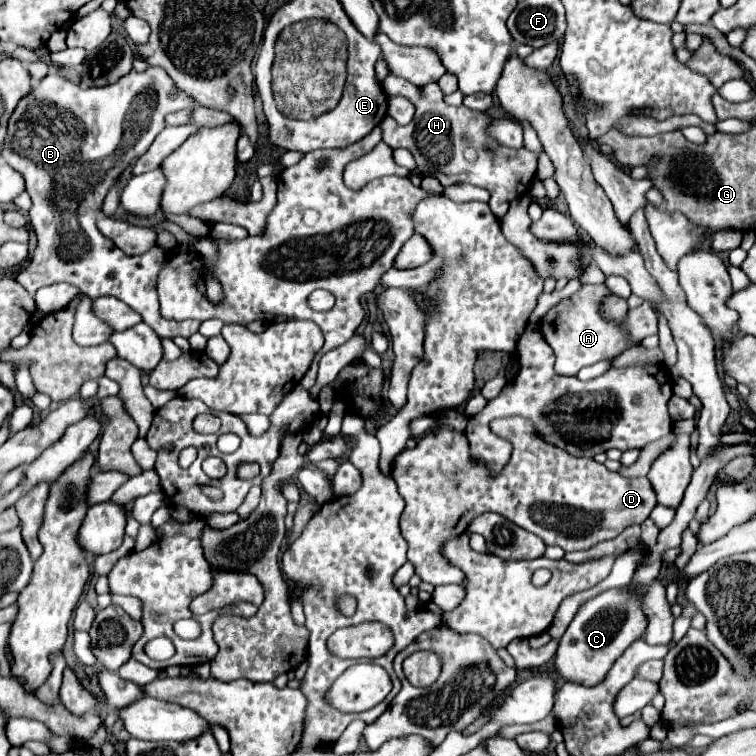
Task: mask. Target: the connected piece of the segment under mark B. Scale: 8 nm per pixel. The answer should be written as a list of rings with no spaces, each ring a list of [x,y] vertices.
[[[150,66],[146,72],[128,72],[118,82],[102,88],[80,88],[78,84],[58,76],[48,74],[34,90],[20,100],[16,106],[10,124],[8,136],[4,142],[2,156],[4,160],[24,176],[26,192],[32,198],[30,208],[30,224],[38,236],[38,248],[32,256],[30,266],[18,274],[18,282],[30,292],[36,294],[38,288],[50,286],[56,282],[68,282],[80,288],[82,294],[90,298],[100,296],[116,296],[134,308],[142,320],[152,326],[162,338],[184,336],[190,338],[198,332],[200,320],[166,320],[158,312],[158,294],[156,294],[156,278],[170,254],[164,248],[150,248],[142,256],[126,256],[110,238],[106,238],[98,226],[96,218],[102,208],[104,196],[112,188],[112,184],[120,178],[120,174],[134,164],[142,154],[148,152],[154,138],[166,128],[166,116],[170,112],[178,112],[182,108],[192,106],[194,100],[186,96],[186,92],[178,90],[174,80],[162,70]]]

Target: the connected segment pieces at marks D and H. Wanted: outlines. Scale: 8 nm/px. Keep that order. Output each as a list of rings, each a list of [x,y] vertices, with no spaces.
[[[518,416],[497,418],[490,426],[514,446],[510,462],[496,476],[488,472],[486,464],[472,458],[466,436],[448,426],[432,428],[416,448],[404,450],[394,460],[392,478],[406,500],[400,528],[408,542],[408,560],[424,582],[434,586],[464,582],[464,572],[446,560],[442,546],[444,540],[460,536],[484,512],[496,512],[540,536],[544,544],[572,552],[588,550],[602,540],[616,538],[632,524],[642,524],[656,506],[648,478],[624,478],[592,458],[570,456],[536,436],[530,420]]]
[[[388,74],[388,78],[382,82],[382,88],[390,94],[390,96],[404,96],[408,98],[414,106],[416,106],[416,116],[408,126],[398,126],[398,124],[380,124],[382,134],[384,134],[384,142],[390,142],[392,148],[406,148],[412,152],[416,164],[418,164],[418,172],[420,174],[432,174],[440,180],[442,186],[452,186],[452,184],[474,184],[480,188],[486,188],[492,198],[490,198],[490,208],[492,212],[502,218],[510,206],[510,202],[522,194],[526,194],[528,190],[528,182],[532,184],[532,178],[536,174],[536,154],[526,150],[526,148],[506,148],[502,144],[494,144],[494,140],[490,140],[490,136],[486,136],[486,124],[490,124],[492,116],[488,112],[474,112],[466,106],[448,106],[444,102],[444,94],[440,90],[438,84],[426,84],[426,86],[414,86],[408,80],[400,80],[394,74]]]

